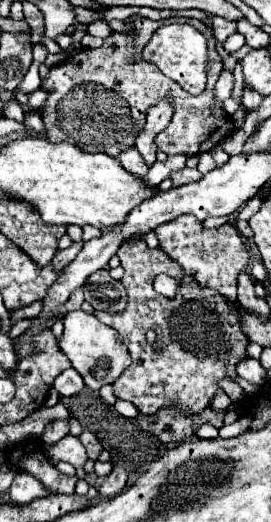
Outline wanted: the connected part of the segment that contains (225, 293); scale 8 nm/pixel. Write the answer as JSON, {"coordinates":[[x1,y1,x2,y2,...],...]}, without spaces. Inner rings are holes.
{"coordinates":[[185,214,183,218,175,218,169,224,157,226,155,232,159,238,159,248,181,266,185,276,191,276,199,286,217,290,227,302,235,302,237,276,249,264,247,248,235,226,223,224,219,228,209,230,197,218]]}

